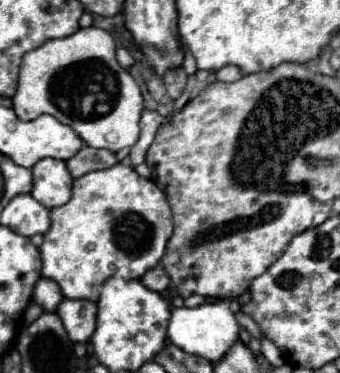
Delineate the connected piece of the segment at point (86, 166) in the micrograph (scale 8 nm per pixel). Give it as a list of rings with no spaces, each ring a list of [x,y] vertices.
[[[83,146],[73,158],[67,160],[67,168],[73,178],[81,178],[93,170],[105,170],[117,164],[117,158],[111,150],[97,150],[91,146]]]

